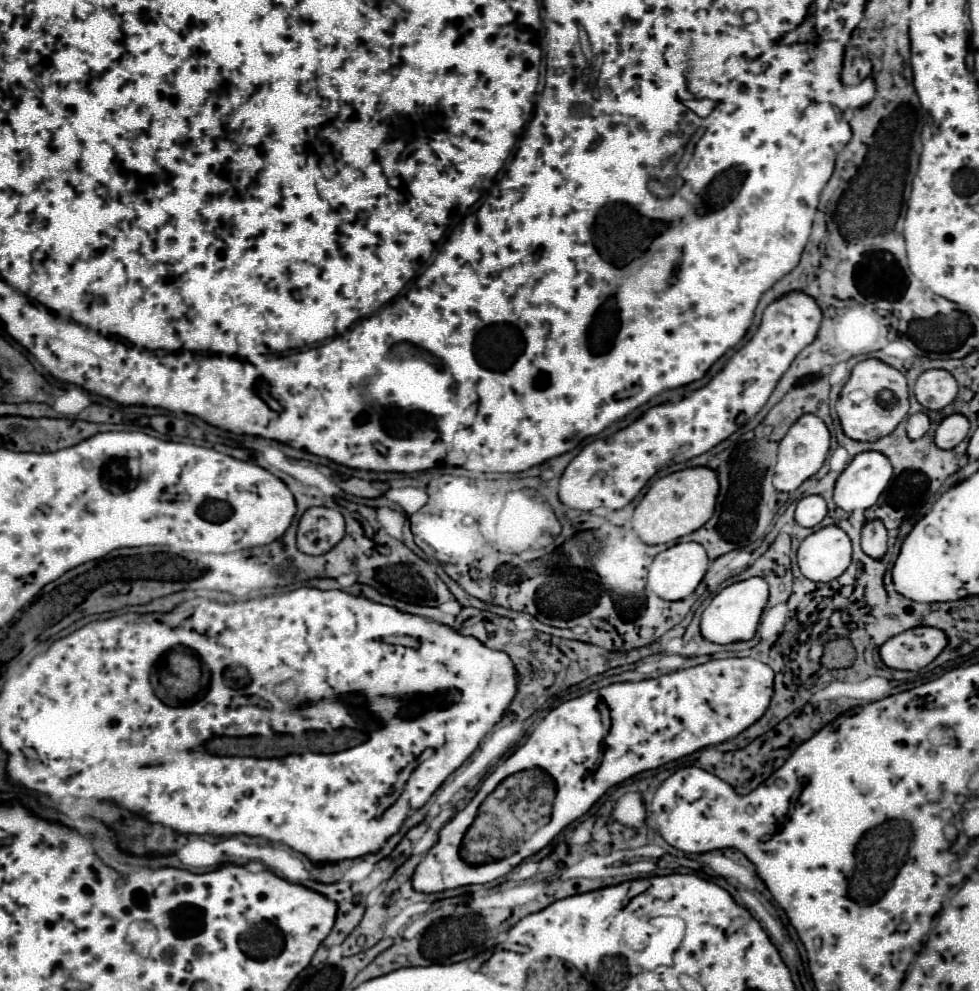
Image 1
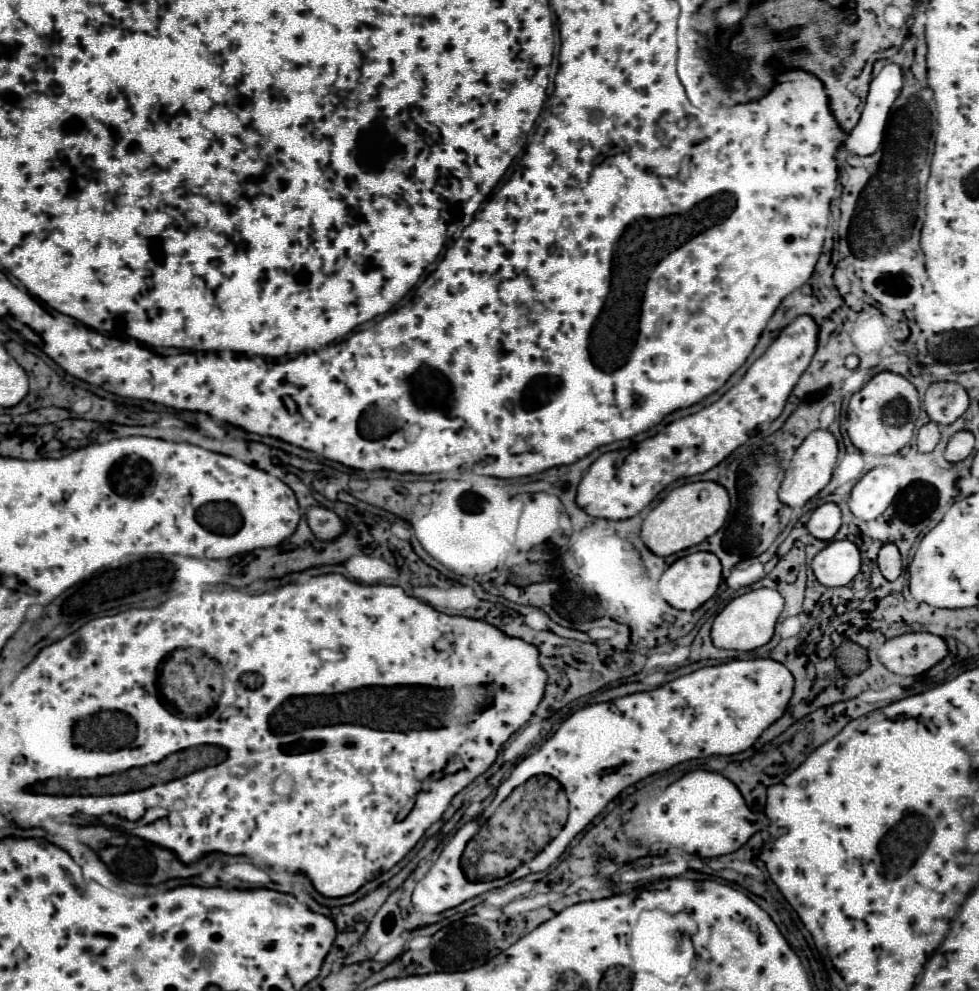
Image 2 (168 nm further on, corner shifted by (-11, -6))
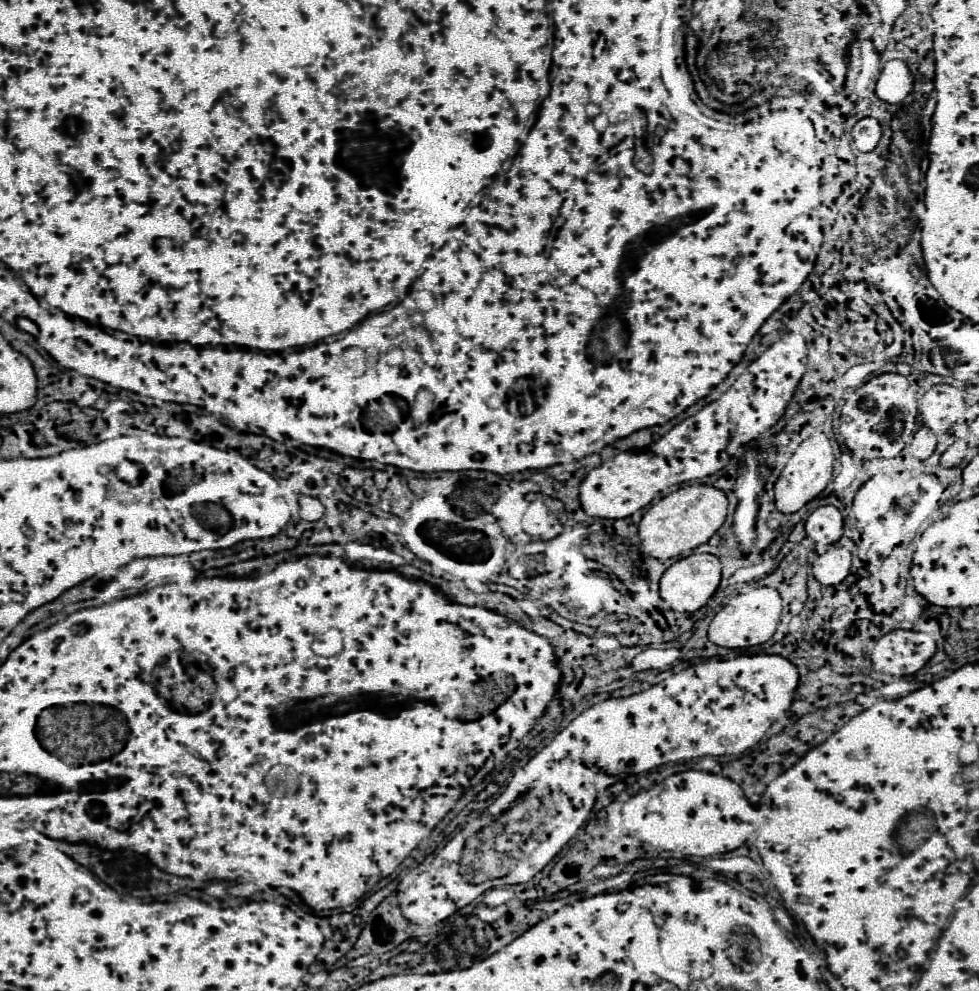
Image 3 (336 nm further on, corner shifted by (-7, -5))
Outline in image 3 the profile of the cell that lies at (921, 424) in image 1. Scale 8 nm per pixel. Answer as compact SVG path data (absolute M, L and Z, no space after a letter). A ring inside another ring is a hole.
M921 426L921 428L913 434L913 438L911 438L911 442L909 442L909 454L915 456L915 458L925 460L925 458L929 458L929 456L935 452L935 444L937 444L935 434L933 434L927 426Z

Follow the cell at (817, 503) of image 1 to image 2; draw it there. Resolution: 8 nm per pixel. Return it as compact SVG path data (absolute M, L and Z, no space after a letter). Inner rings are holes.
M825 503L817 507L807 523L809 533L821 541L831 541L839 531L839 527L841 527L841 511L835 503Z

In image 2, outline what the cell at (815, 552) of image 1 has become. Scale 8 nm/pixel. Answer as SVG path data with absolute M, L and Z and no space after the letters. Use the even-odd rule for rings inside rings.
M831 541L813 559L813 573L821 585L847 585L861 569L859 549L851 541Z

